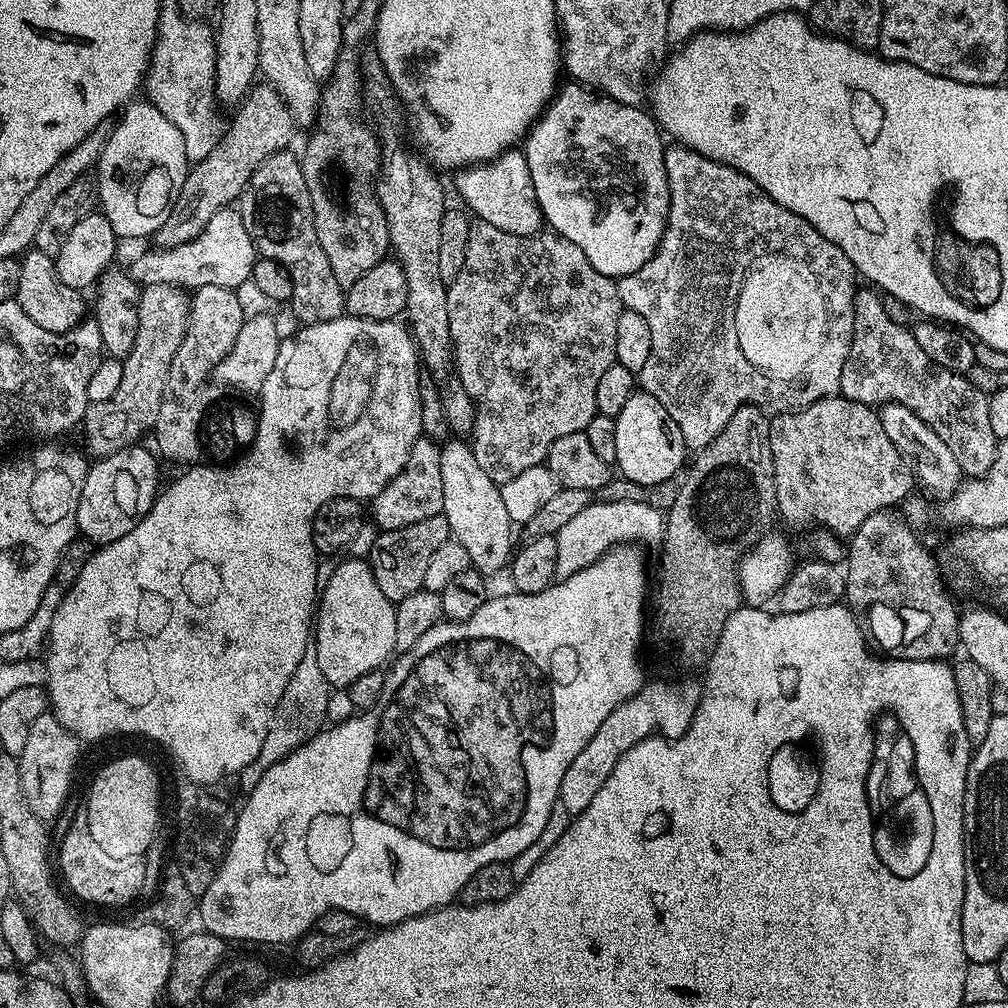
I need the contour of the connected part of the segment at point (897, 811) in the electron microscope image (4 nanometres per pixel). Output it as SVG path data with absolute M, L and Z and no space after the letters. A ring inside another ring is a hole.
M870 788L870 798L866 798L866 806L872 812L872 800L886 800L882 804L882 816L872 816L870 830L874 834L874 855L878 857L878 870L885 870L895 879L915 879L920 876L924 868L928 868L928 860L931 860L933 850L936 848L936 829L940 826L939 812L932 812L928 788L876 788L872 792Z

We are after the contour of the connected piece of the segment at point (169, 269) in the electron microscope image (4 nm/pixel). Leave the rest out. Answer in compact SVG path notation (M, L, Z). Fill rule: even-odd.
M232 206L219 208L214 214L214 218L210 218L210 222L206 222L206 226L202 230L202 234L198 234L198 238L182 242L173 248L160 248L155 251L142 253L132 264L130 275L141 286L149 284L173 284L174 287L185 290L195 290L202 286L222 286L223 288L234 290L238 286L242 286L242 282L251 280L252 267L258 258L254 242L246 234L246 228L242 226L242 218L239 211Z

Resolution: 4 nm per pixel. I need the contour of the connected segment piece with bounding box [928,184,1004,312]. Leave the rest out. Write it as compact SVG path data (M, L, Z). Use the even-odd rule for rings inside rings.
M940 184L932 192L932 204L928 204L928 216L932 216L932 276L951 304L957 304L963 312L992 312L990 284L998 284L998 272L986 272L984 268L1004 268L1004 256L992 240L976 240L976 236L964 236L956 228L956 184Z

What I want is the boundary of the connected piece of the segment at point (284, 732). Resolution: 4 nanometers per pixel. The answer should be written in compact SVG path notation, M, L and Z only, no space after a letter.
M310 642L306 646L306 654L302 658L302 662L298 662L298 670L294 670L294 678L290 678L280 699L280 704L277 706L275 714L272 715L266 742L262 742L262 750L258 750L258 758L254 758L254 762L250 762L250 766L246 766L238 773L241 793L252 792L254 786L258 786L258 778L262 778L262 774L266 774L266 770L270 770L270 766L274 766L274 762L286 758L295 748L302 746L309 738L321 731L320 688L322 689L323 684L324 675L322 670L318 670L316 646L315 643Z

